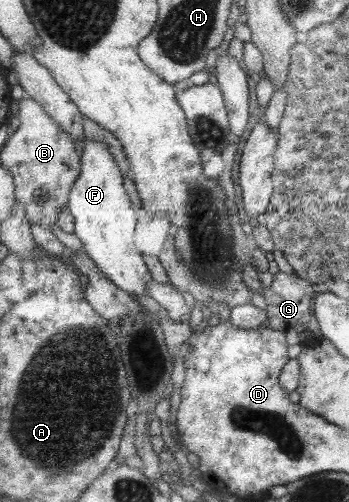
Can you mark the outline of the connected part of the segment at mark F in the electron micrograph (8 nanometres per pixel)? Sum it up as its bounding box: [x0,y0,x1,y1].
[67,140,147,299]

